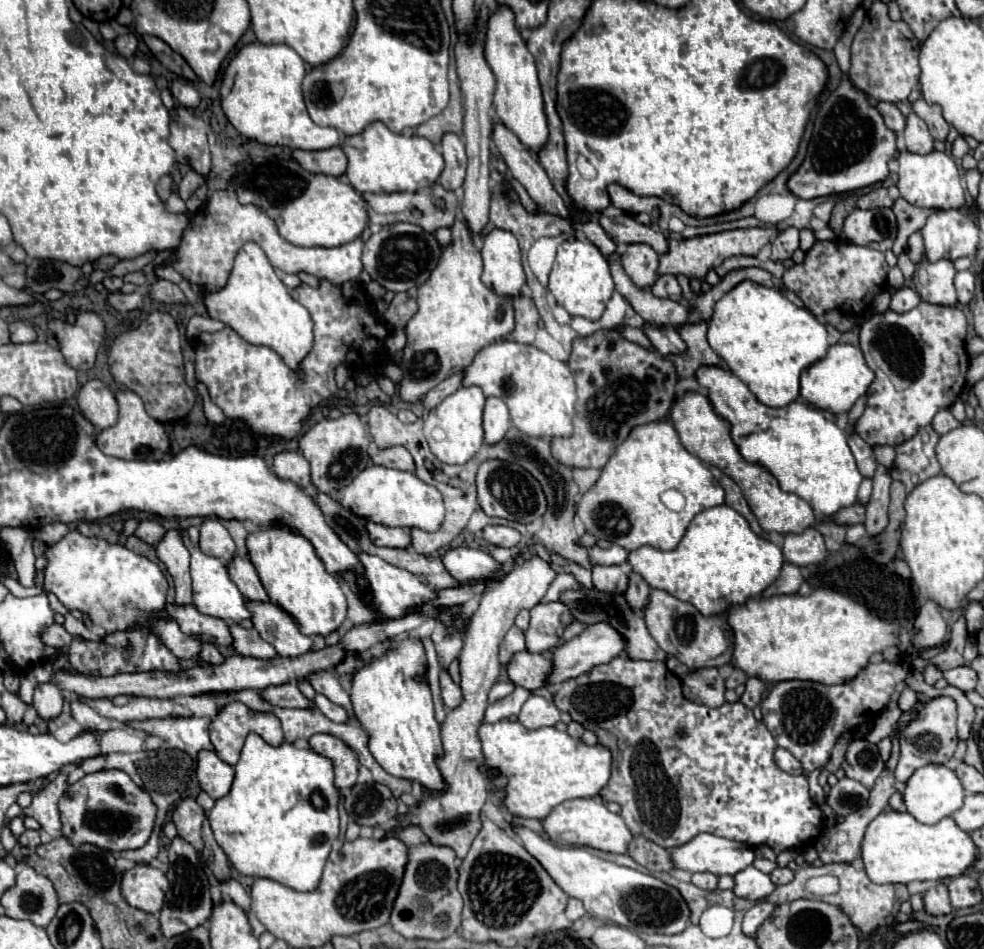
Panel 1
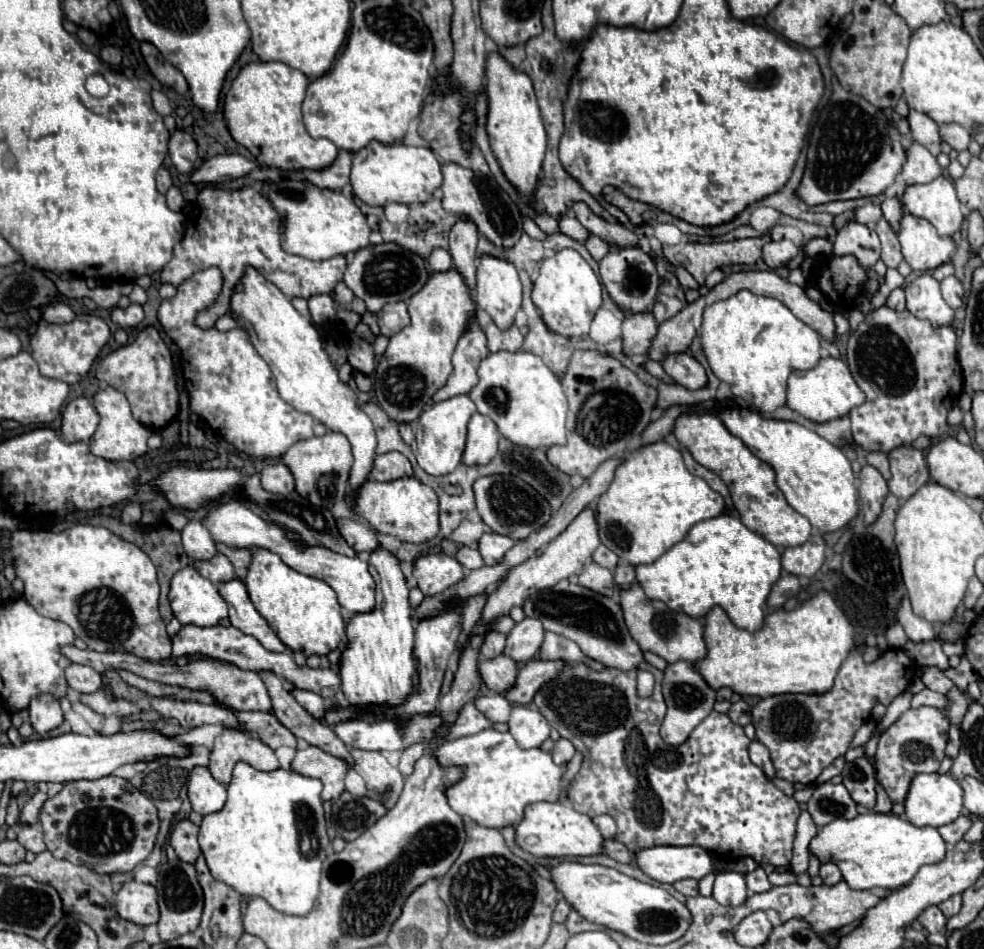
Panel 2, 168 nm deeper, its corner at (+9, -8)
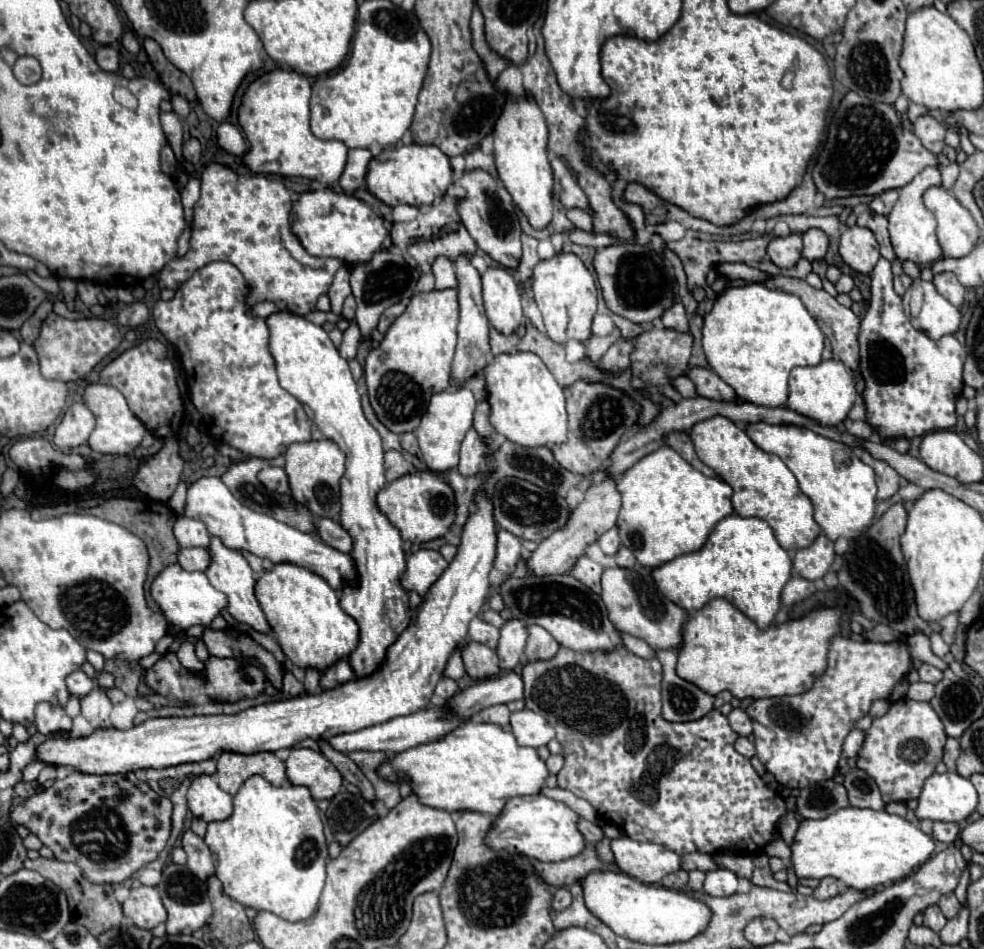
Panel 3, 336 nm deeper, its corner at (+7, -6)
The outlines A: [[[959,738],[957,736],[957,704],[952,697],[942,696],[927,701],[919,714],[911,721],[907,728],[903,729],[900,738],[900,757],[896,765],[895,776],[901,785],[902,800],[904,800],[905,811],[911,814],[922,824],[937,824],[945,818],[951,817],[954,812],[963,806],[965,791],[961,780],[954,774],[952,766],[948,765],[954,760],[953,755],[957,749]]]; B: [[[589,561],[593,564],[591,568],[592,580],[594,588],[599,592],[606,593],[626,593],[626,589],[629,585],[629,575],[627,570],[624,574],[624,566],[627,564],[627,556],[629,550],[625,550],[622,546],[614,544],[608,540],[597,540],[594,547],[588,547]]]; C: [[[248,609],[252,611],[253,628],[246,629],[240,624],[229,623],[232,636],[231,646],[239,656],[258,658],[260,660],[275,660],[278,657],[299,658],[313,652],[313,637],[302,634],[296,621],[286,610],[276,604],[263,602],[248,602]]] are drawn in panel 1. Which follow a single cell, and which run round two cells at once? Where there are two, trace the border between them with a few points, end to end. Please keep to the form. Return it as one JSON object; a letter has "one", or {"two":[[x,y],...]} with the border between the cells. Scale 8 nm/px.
{"A":{"two":[[947,765],[941,763],[922,765],[901,785]]},"B":{"two":[[593,565],[620,564],[623,566]]},"C":{"two":[[254,627],[258,634],[273,647],[279,656]]}}

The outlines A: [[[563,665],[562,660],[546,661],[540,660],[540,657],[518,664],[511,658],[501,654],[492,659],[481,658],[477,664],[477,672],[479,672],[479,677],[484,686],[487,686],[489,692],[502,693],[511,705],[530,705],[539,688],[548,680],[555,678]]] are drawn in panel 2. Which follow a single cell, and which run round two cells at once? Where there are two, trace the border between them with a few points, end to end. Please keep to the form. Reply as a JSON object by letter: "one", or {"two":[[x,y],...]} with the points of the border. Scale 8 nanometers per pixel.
{"A":{"two":[[519,664],[512,686],[502,693]]}}

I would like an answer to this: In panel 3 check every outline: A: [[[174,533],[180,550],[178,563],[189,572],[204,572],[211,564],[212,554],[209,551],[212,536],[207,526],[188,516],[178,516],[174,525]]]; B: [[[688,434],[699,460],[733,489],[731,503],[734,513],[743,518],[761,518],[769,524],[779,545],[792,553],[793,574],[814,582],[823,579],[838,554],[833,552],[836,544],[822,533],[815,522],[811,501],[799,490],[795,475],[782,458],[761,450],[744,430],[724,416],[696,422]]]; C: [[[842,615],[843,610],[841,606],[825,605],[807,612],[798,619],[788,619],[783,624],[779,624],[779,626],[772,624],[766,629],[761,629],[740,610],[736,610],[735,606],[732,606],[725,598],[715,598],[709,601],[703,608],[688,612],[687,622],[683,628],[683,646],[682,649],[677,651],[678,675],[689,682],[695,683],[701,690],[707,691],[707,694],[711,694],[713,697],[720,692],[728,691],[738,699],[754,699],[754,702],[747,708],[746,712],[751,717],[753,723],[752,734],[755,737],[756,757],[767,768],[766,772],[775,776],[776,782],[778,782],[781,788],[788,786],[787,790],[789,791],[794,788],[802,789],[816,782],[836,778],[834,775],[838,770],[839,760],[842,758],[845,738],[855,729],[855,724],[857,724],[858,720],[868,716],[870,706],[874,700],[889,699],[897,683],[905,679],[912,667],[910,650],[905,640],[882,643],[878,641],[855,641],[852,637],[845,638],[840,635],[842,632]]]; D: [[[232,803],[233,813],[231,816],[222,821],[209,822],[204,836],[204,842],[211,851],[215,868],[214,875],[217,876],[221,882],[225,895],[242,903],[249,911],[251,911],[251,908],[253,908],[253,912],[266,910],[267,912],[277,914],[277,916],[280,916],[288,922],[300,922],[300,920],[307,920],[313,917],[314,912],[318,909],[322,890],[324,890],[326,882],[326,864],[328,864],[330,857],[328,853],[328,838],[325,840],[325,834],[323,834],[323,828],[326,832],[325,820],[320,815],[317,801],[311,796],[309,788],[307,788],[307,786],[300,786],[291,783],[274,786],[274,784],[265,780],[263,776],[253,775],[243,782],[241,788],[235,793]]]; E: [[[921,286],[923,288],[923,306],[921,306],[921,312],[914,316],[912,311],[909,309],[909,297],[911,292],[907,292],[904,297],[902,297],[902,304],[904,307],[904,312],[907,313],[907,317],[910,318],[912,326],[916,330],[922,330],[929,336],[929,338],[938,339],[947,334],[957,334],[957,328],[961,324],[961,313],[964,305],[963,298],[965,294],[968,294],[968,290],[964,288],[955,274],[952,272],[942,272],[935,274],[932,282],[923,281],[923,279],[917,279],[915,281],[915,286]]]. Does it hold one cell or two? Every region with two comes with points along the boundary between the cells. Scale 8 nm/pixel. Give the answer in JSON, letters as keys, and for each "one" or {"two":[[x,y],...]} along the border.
{"A":{"two":[[180,549],[182,547],[206,547],[208,549]]},"B":{"two":[[821,533],[808,545],[800,547],[792,553]]},"C":{"two":[[839,635],[835,635],[830,641],[826,668],[811,687],[800,693],[754,699]]},"D":"one","E":{"two":[[932,280],[934,287],[961,310]]}}

